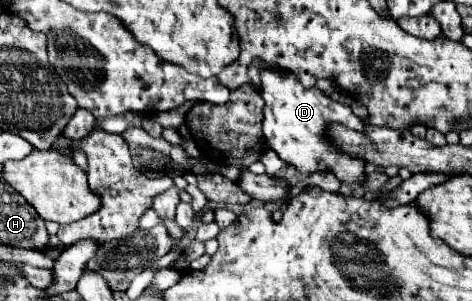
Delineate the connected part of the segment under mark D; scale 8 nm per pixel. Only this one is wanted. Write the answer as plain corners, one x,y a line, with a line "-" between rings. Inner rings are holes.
261,69
261,97
265,99
263,107
263,135
267,145
287,163
295,165
301,173
315,173
319,169
331,169
343,183
355,183
365,179
365,161
333,153
325,137
327,123
343,123
349,129
363,131
363,121
343,103
333,101
329,95
317,87
303,87
299,77
287,69

